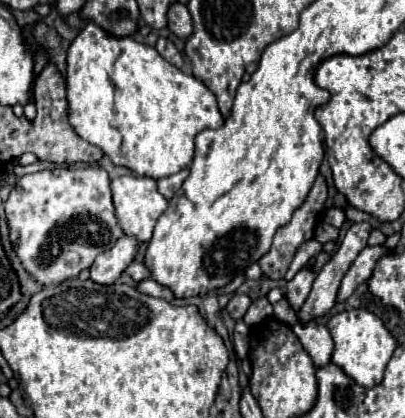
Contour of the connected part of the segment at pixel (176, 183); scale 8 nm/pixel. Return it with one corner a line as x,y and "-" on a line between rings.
182,169
170,177
164,177
164,179
158,179
158,191
166,197
166,199
172,199
172,195
182,187
184,179
190,175
190,169

